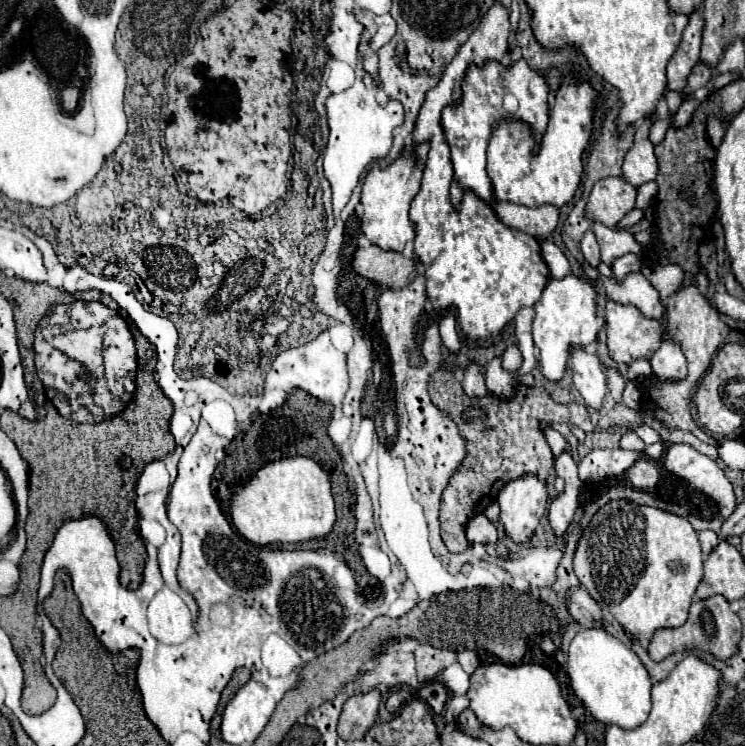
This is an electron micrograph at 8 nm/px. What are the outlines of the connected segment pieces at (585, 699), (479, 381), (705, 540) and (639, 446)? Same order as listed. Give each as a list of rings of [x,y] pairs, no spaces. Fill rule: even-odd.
[[[581,628],[569,644],[567,674],[573,694],[583,702],[591,716],[603,724],[635,730],[651,710],[651,678],[637,654],[621,640],[601,628]]]
[[[469,364],[465,368],[465,380],[463,380],[463,390],[465,394],[469,394],[469,398],[481,398],[485,394],[489,394],[485,380],[483,380],[483,370],[479,364]]]
[[[703,530],[703,532],[699,532],[699,542],[701,542],[703,554],[707,556],[707,554],[711,554],[713,548],[719,544],[719,538],[717,538],[715,532],[711,532],[711,530]]]
[[[625,432],[621,438],[621,448],[623,450],[645,450],[645,444],[641,442],[641,438],[637,438],[637,434],[633,432]]]

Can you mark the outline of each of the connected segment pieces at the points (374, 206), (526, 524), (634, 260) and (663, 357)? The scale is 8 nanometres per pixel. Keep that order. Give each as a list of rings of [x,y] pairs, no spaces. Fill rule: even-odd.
[[[415,144],[405,150],[407,158],[397,158],[391,166],[385,170],[371,170],[363,182],[361,190],[361,204],[363,204],[363,216],[361,216],[361,234],[375,246],[381,246],[381,250],[393,250],[401,252],[403,246],[415,238],[415,226],[409,220],[409,204],[413,196],[419,190],[421,184],[421,170],[425,156],[429,152],[429,144]]]
[[[523,476],[519,480],[513,480],[509,484],[503,486],[503,490],[499,492],[497,504],[501,506],[501,514],[499,514],[499,522],[505,526],[507,536],[515,542],[515,544],[527,544],[535,532],[535,528],[539,526],[541,516],[547,510],[547,484],[537,480],[535,476]]]
[[[625,254],[625,256],[615,260],[611,270],[615,274],[615,280],[621,280],[621,278],[625,278],[625,274],[637,272],[639,268],[641,268],[641,258],[637,254]]]
[[[663,342],[651,358],[653,374],[661,380],[681,380],[687,374],[687,362],[677,342]]]

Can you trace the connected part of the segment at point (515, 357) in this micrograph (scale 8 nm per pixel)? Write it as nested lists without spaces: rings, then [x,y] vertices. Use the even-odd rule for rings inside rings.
[[[513,344],[511,348],[507,348],[507,352],[503,354],[503,368],[511,374],[517,374],[517,368],[521,366],[521,354],[519,348]]]

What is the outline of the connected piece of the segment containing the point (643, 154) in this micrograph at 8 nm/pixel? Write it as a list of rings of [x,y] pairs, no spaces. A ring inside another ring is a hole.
[[[645,118],[639,122],[635,130],[635,142],[631,150],[625,154],[625,162],[621,168],[621,178],[635,188],[655,180],[657,176],[657,160],[653,154],[653,144],[647,138],[649,132],[641,132],[641,130],[649,130],[651,124],[653,124],[653,118]]]

